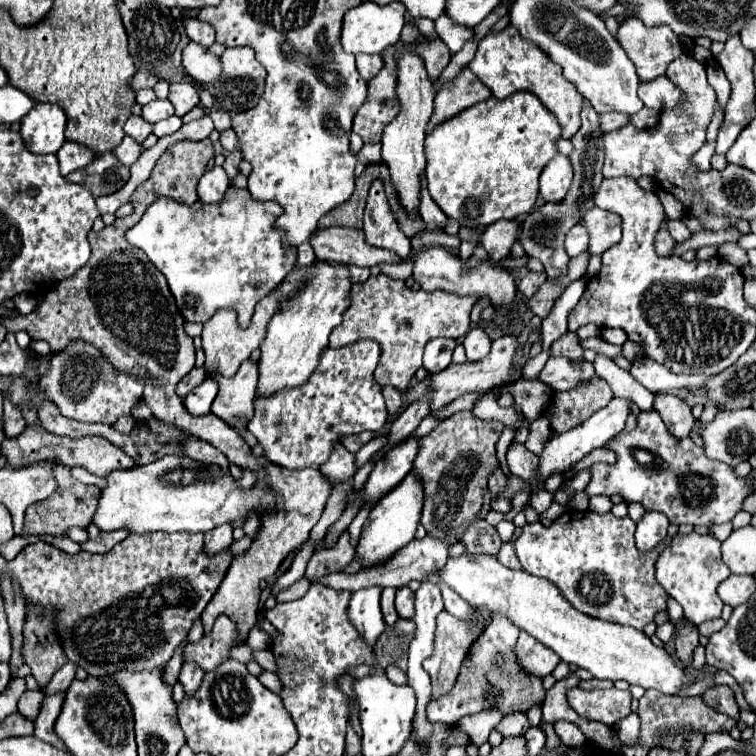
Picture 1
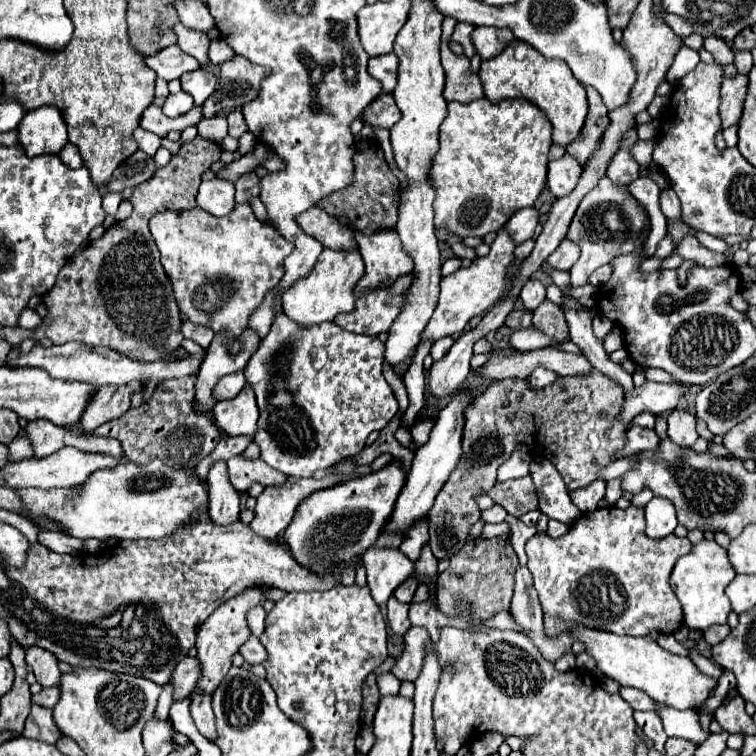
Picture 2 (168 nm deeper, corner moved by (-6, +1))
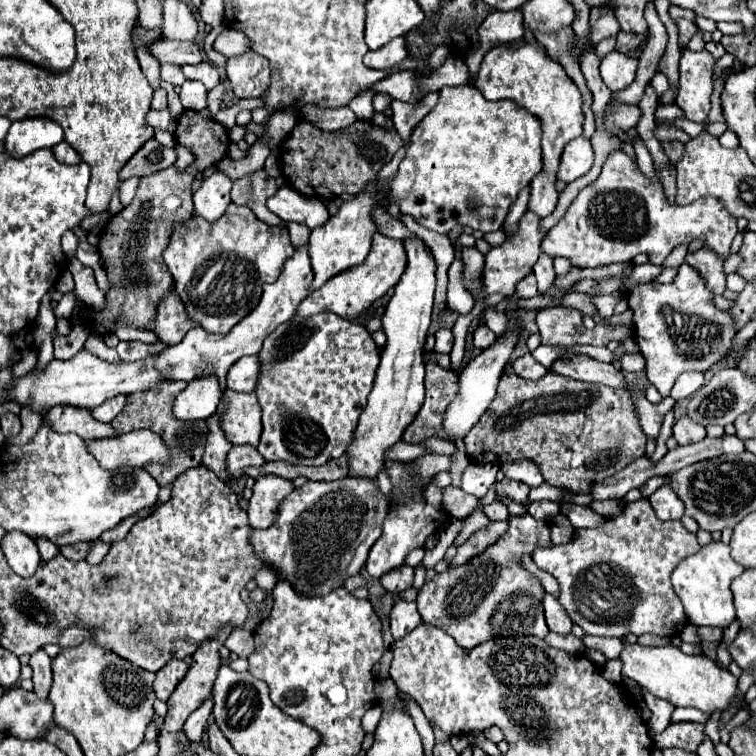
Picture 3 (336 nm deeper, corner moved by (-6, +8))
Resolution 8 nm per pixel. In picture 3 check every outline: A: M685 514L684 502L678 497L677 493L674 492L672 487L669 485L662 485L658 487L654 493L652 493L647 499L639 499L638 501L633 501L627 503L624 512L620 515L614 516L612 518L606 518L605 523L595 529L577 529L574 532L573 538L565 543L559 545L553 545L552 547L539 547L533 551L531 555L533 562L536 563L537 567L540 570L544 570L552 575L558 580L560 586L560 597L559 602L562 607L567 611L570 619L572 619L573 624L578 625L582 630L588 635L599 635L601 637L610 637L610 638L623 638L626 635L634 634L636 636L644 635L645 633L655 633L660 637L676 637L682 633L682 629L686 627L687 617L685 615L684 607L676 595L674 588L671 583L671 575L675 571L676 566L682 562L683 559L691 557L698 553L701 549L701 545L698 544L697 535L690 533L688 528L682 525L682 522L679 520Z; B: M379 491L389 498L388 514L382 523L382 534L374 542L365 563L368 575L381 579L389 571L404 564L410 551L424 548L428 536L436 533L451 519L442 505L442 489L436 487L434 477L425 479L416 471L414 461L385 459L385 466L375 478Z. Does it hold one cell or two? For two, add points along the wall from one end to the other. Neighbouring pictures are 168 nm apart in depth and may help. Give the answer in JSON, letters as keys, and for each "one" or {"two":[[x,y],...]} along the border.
{"A":{"two":[[648,498],[647,500],[651,508],[659,518],[662,520],[678,520]]},"B":{"two":[[384,467],[391,483],[389,497]]}}

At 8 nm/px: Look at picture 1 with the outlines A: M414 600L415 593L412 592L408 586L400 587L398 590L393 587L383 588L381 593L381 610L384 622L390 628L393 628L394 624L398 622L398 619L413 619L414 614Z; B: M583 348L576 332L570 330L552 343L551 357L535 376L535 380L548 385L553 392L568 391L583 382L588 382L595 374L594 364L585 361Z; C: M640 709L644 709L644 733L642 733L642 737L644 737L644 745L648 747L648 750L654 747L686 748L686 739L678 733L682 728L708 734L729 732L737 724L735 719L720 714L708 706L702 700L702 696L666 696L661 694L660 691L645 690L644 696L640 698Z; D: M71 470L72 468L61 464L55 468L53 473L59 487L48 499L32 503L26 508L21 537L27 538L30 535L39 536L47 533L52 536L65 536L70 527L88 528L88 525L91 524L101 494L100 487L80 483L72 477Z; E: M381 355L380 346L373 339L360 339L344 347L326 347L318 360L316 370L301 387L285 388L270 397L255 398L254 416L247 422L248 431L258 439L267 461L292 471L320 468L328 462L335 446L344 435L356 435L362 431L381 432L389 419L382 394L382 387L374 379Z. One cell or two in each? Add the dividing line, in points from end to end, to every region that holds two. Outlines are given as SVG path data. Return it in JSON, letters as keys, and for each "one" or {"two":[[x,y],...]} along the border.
{"A":{"two":[[396,589],[394,607],[397,614],[401,617]]},"B":{"two":[[551,356],[563,355],[570,362],[578,363],[581,363],[584,359]]},"C":"one","D":"one","E":"one"}

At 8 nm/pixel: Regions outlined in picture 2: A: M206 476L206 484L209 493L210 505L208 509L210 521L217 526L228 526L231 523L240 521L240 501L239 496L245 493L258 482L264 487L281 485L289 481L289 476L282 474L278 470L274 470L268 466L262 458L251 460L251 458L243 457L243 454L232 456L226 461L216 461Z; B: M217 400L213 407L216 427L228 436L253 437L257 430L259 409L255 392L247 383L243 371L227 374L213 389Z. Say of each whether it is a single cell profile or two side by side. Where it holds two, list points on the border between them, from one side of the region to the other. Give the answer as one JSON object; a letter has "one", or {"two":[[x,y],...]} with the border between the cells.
{"A":{"two":[[225,461],[227,478],[240,493]]},"B":{"two":[[246,382],[240,391],[230,399],[217,401]]}}

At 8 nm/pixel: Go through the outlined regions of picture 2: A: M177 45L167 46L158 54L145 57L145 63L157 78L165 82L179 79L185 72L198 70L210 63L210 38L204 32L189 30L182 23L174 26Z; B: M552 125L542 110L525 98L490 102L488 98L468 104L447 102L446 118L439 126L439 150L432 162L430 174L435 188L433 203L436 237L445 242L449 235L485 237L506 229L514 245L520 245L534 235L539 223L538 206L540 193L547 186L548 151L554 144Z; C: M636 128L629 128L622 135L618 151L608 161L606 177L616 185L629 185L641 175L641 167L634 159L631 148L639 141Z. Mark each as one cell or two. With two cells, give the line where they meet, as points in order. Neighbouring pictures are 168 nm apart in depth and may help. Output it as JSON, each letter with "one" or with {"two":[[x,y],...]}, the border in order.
{"A":{"two":[[177,44],[189,54],[201,66]]},"B":{"two":[[535,207],[522,207],[503,228]]},"C":"one"}

